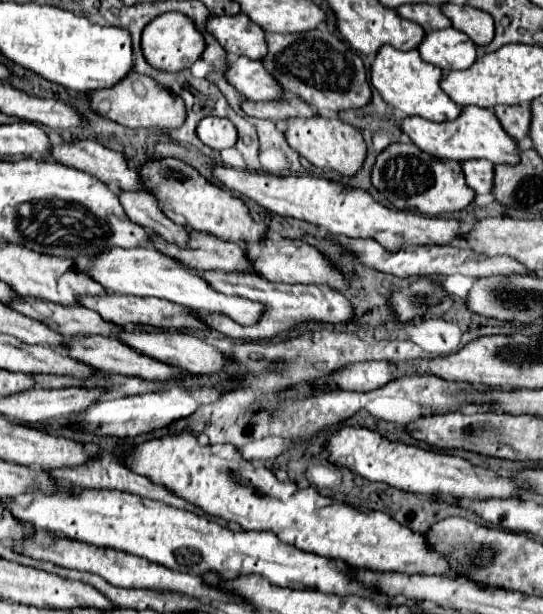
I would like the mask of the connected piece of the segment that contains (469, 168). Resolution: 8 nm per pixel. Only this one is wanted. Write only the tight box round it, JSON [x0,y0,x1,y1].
[462,159,494,193]

